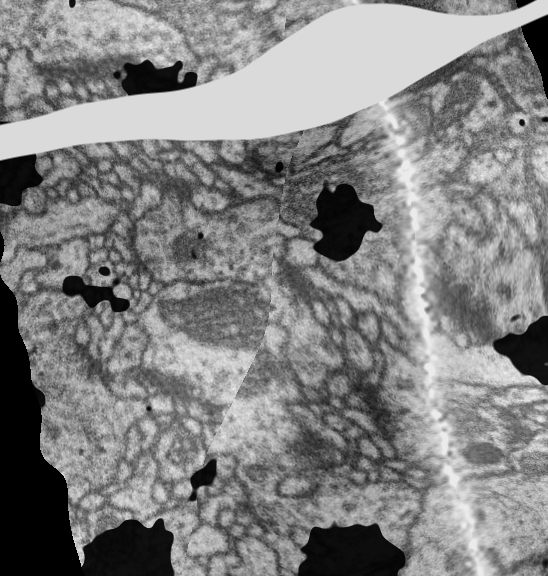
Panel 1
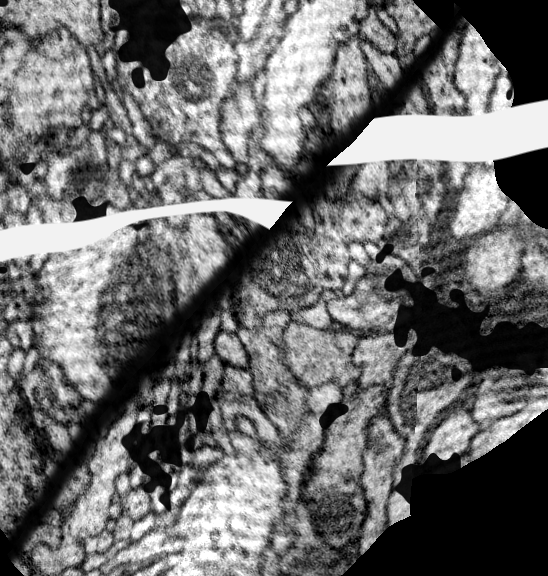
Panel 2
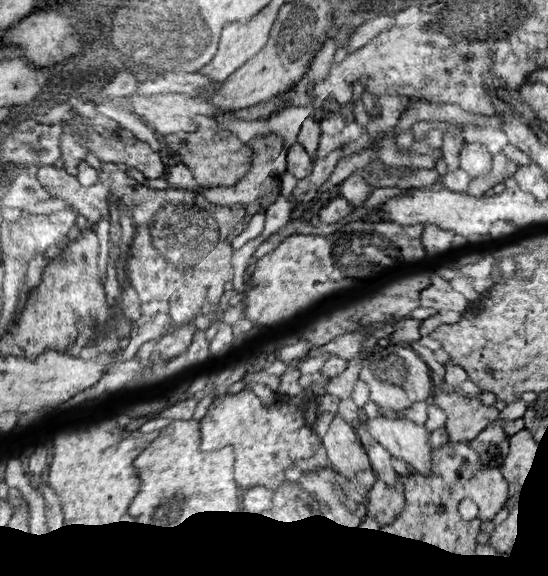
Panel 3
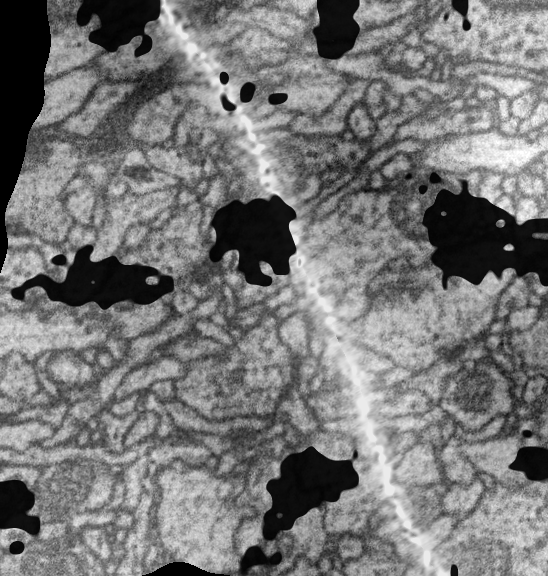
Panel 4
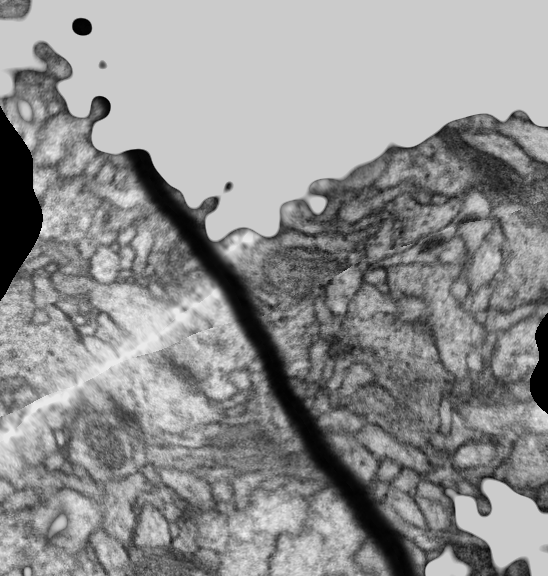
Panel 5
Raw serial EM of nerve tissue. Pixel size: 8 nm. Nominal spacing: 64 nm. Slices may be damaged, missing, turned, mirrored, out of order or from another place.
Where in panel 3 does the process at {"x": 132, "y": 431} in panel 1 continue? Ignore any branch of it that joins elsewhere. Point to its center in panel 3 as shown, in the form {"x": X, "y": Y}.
{"x": 455, "y": 374}

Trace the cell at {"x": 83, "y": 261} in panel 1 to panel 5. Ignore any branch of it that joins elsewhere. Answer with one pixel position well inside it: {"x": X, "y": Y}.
{"x": 60, "y": 206}

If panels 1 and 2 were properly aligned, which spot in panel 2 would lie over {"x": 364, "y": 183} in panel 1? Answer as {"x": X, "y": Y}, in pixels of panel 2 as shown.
{"x": 294, "y": 238}

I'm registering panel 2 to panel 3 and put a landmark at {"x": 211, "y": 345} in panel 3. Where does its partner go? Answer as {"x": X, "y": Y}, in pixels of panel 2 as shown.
{"x": 205, "y": 162}

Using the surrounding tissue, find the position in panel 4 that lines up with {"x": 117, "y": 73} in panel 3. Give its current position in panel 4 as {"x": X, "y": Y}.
{"x": 210, "y": 15}

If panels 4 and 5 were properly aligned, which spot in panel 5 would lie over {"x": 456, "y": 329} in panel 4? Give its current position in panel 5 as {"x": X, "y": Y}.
{"x": 117, "y": 387}

